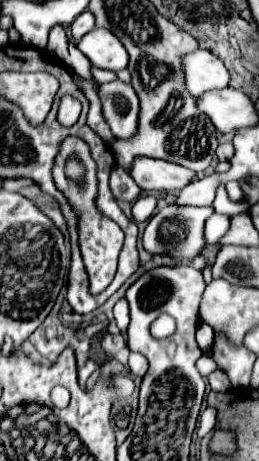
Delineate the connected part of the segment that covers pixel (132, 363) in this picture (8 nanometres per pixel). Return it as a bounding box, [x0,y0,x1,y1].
[129,354,147,376]

